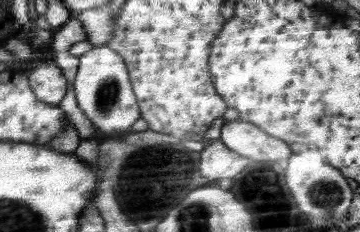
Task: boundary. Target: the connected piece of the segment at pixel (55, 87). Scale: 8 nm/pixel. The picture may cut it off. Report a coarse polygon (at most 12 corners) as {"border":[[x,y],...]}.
{"border":[[42,63],[29,71],[41,102],[58,105],[68,92],[61,68]]}

